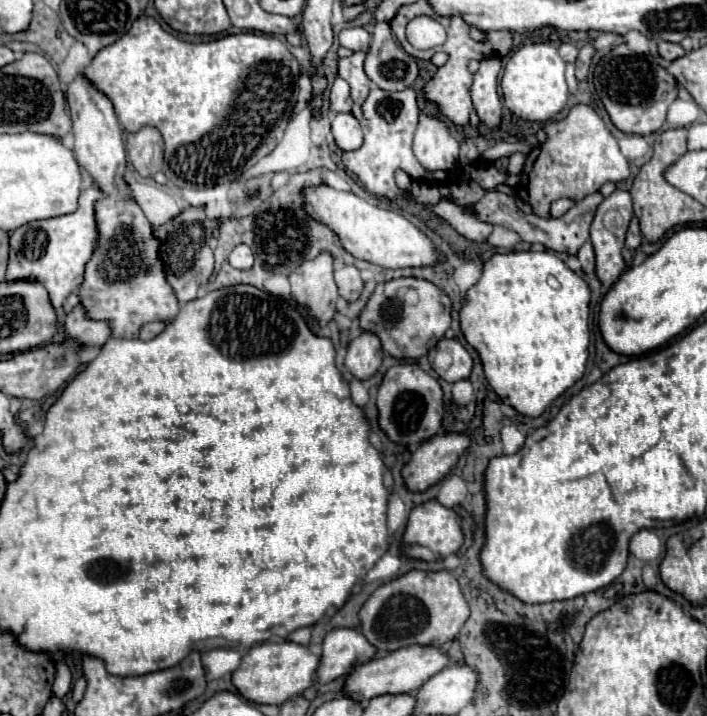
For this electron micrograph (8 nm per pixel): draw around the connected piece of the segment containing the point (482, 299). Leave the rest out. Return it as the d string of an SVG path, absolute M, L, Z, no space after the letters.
M515 251L493 255L483 265L483 275L467 295L461 309L461 331L479 353L485 377L503 403L527 417L539 417L559 395L575 385L589 359L589 299L591 291L583 277L573 273L555 253Z

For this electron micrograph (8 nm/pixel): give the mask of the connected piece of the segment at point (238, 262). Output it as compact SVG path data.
M237 245L229 255L229 263L237 269L251 269L255 263L255 255L249 245Z

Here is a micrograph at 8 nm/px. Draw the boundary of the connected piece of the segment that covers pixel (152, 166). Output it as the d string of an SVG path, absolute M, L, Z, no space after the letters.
M143 127L137 133L127 133L127 157L141 177L151 177L161 171L163 137L157 127Z

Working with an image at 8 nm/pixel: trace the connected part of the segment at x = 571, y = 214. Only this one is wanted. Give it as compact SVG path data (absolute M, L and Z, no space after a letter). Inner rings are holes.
M493 189L493 191L487 191L485 197L479 203L475 203L473 207L475 207L479 219L515 231L527 243L541 243L541 245L545 245L551 251L567 253L567 255L577 255L577 251L581 249L581 245L589 239L589 227L591 227L593 215L595 215L595 211L597 211L597 207L599 207L601 201L603 201L601 193L593 193L593 195L587 195L581 201L577 201L575 207L571 207L563 217L559 217L559 219L541 219L537 215L523 213L517 207L516 198L513 195Z

